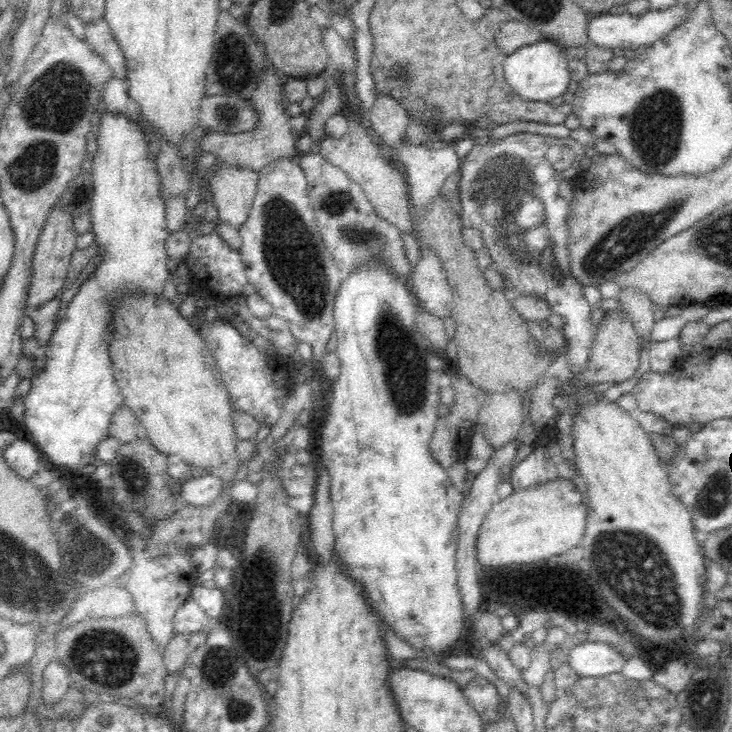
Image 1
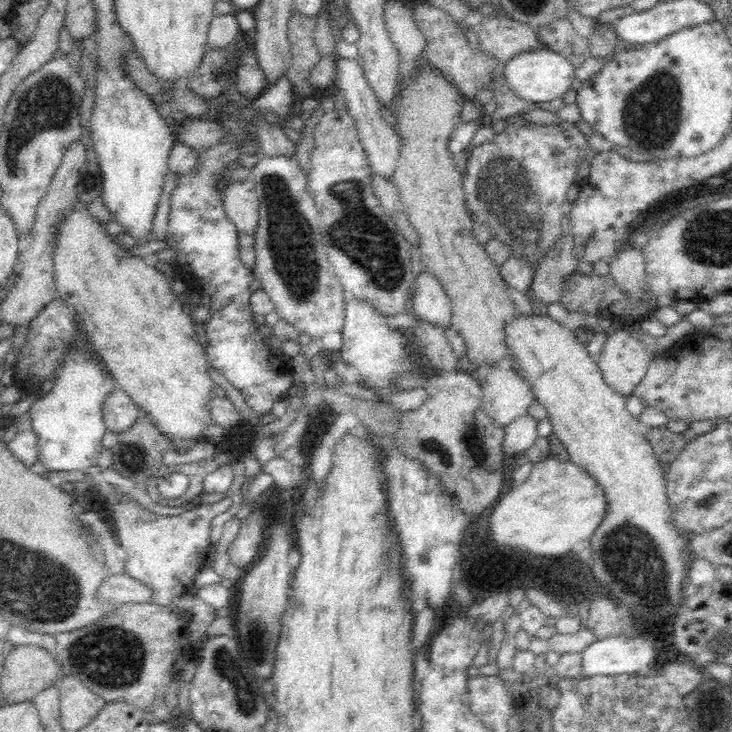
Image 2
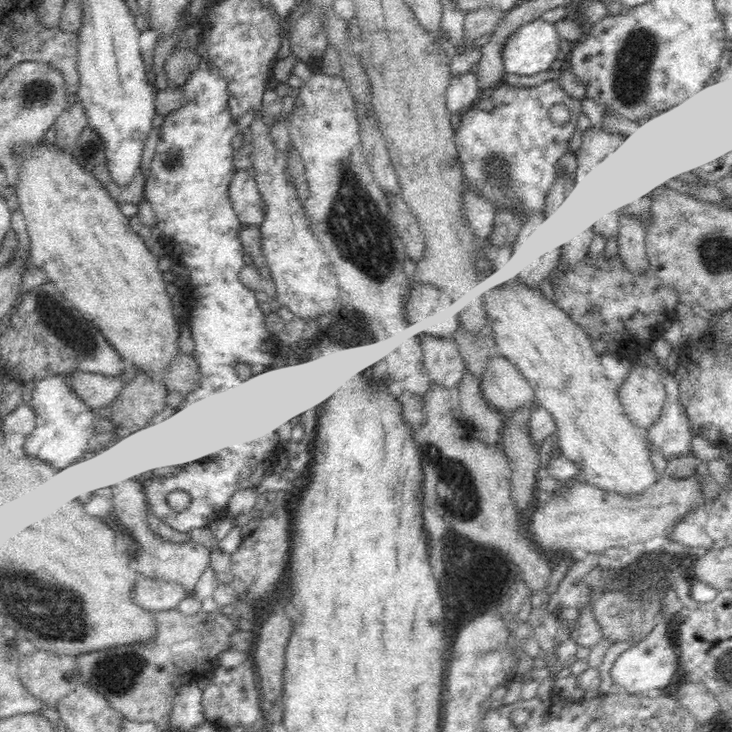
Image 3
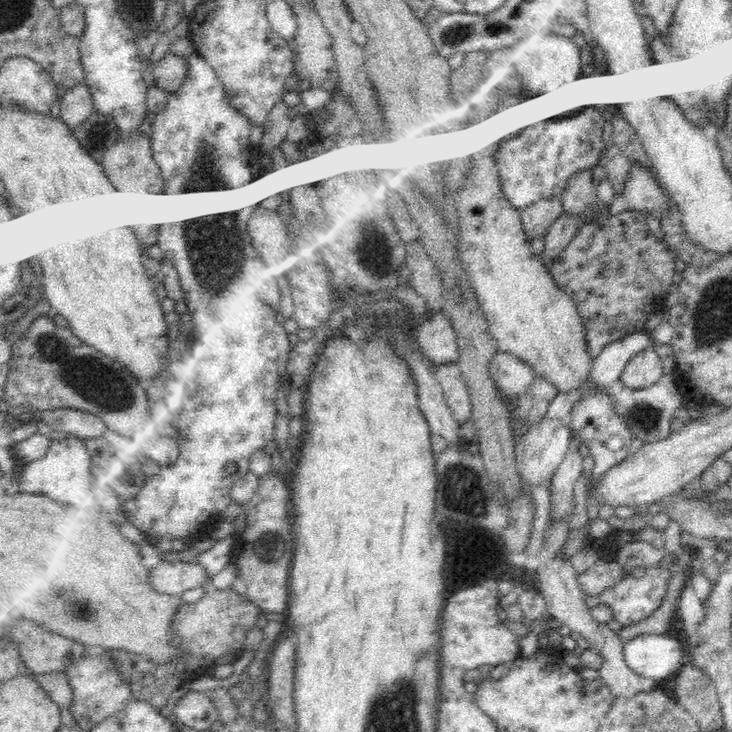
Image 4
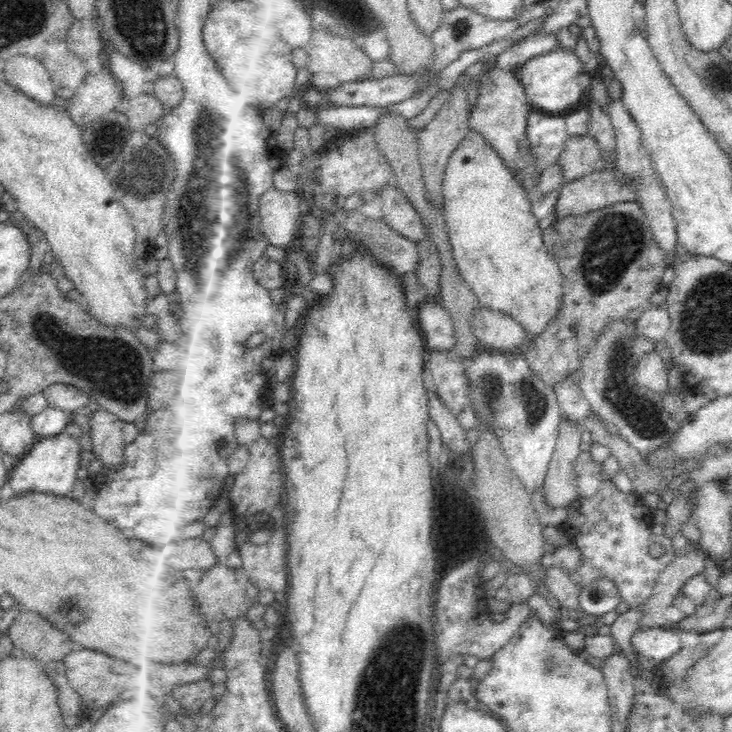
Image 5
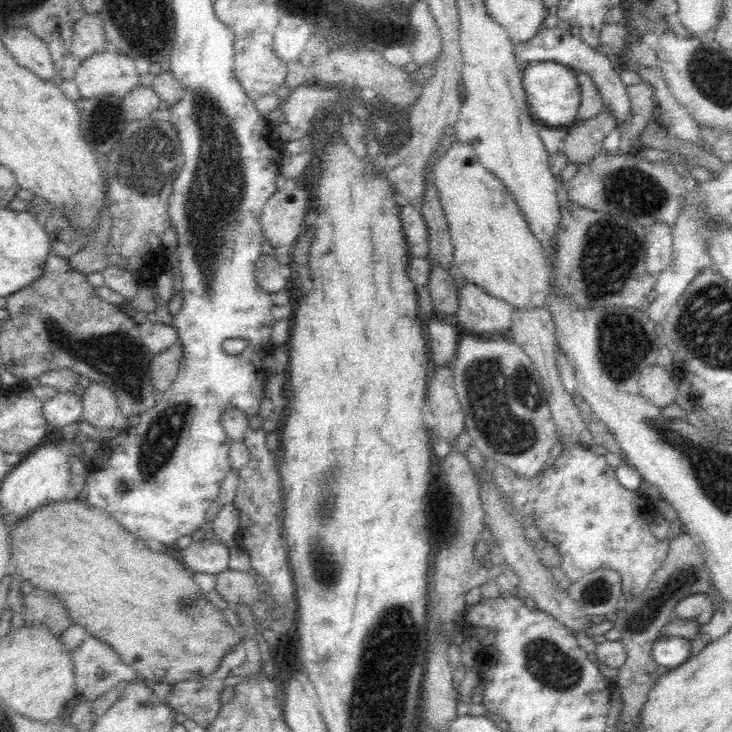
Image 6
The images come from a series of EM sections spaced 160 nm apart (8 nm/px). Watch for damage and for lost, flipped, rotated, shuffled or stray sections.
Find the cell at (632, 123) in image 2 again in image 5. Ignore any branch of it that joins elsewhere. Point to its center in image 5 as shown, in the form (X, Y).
(706, 18)

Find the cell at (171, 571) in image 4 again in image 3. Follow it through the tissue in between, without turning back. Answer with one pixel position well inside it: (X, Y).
(154, 597)

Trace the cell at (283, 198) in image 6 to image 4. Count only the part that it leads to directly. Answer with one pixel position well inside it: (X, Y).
(265, 227)

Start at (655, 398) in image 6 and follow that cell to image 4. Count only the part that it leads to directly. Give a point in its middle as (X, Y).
(643, 370)

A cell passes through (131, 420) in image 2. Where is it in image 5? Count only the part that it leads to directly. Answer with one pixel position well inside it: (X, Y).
(69, 398)

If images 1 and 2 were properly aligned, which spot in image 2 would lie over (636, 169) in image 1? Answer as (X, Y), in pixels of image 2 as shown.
(636, 169)

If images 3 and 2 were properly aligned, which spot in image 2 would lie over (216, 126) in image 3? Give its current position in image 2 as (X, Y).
(227, 146)

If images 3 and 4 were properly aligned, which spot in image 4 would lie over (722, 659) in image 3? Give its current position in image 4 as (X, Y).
(718, 649)

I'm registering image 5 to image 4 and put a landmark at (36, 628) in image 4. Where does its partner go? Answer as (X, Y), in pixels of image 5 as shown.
(29, 629)

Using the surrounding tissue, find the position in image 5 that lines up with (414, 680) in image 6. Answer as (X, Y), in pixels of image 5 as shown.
(415, 674)

